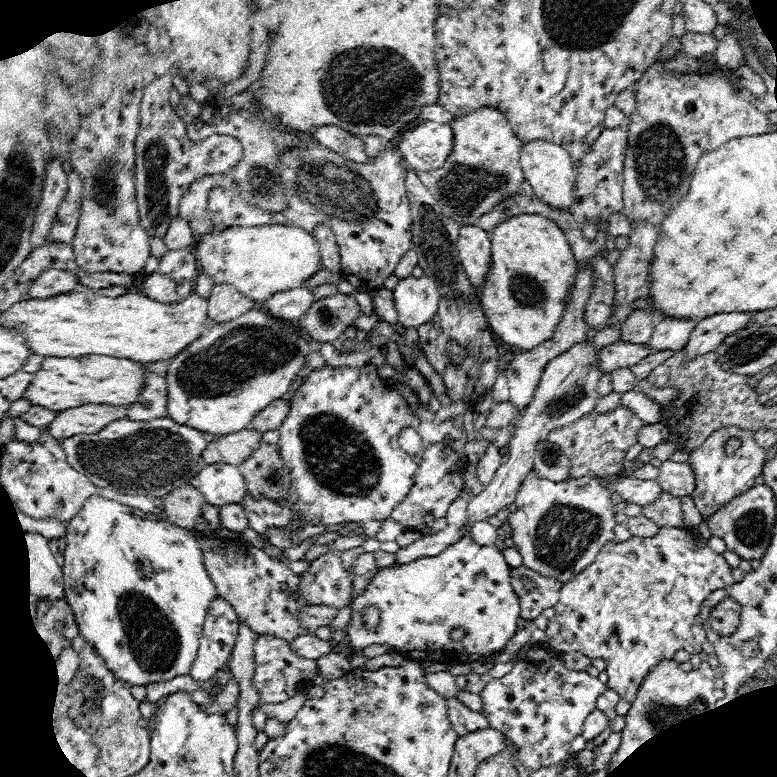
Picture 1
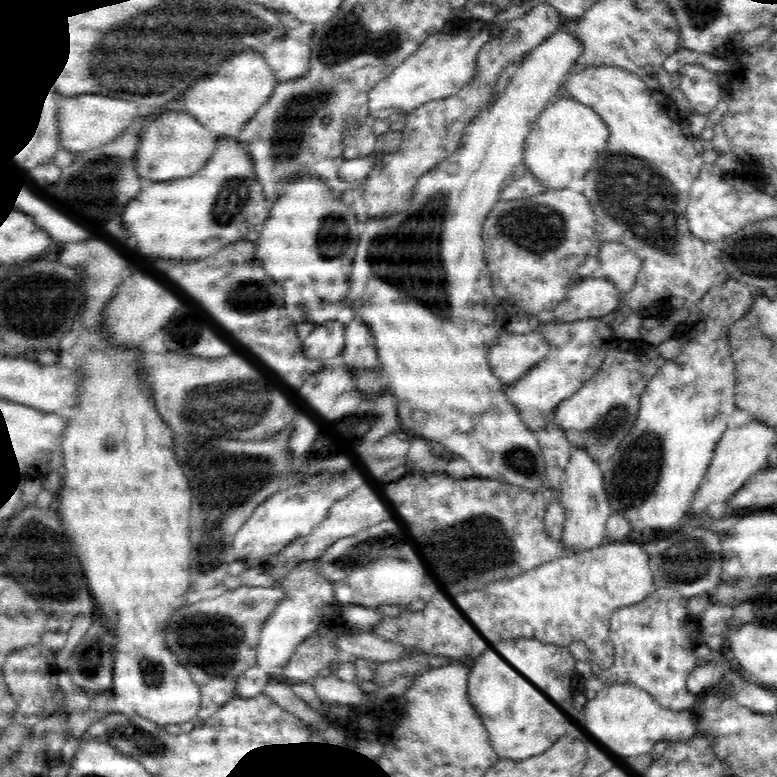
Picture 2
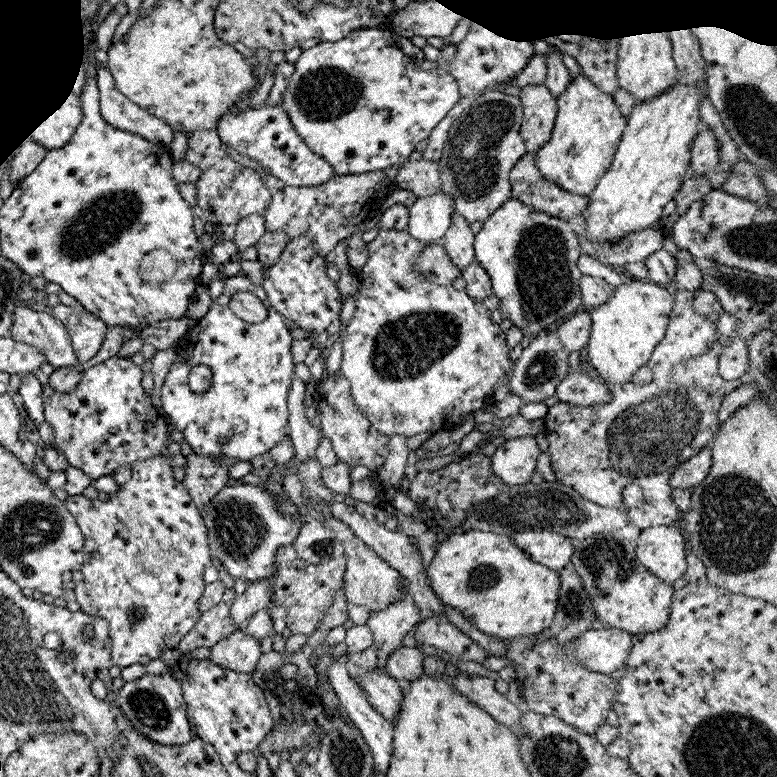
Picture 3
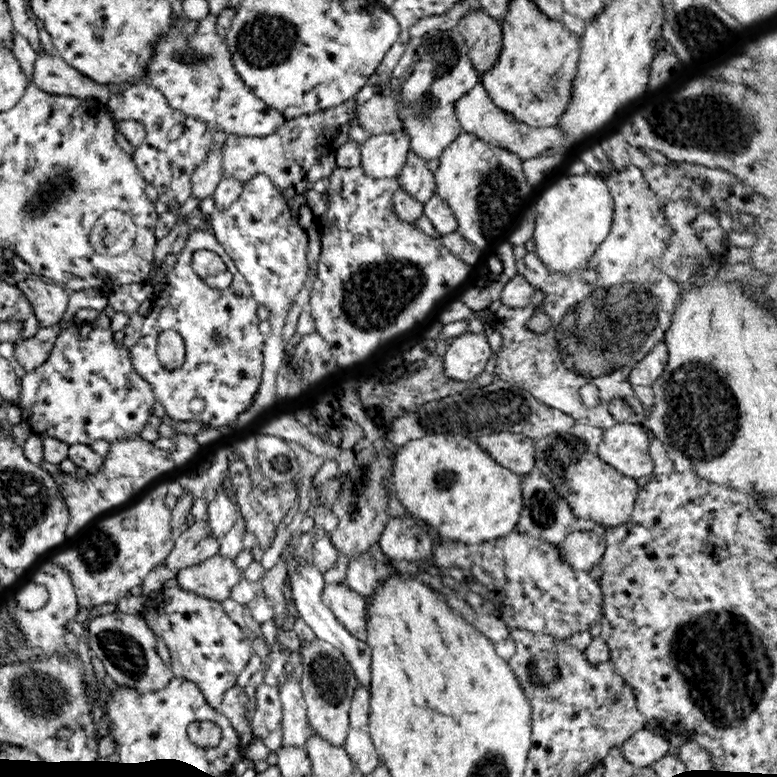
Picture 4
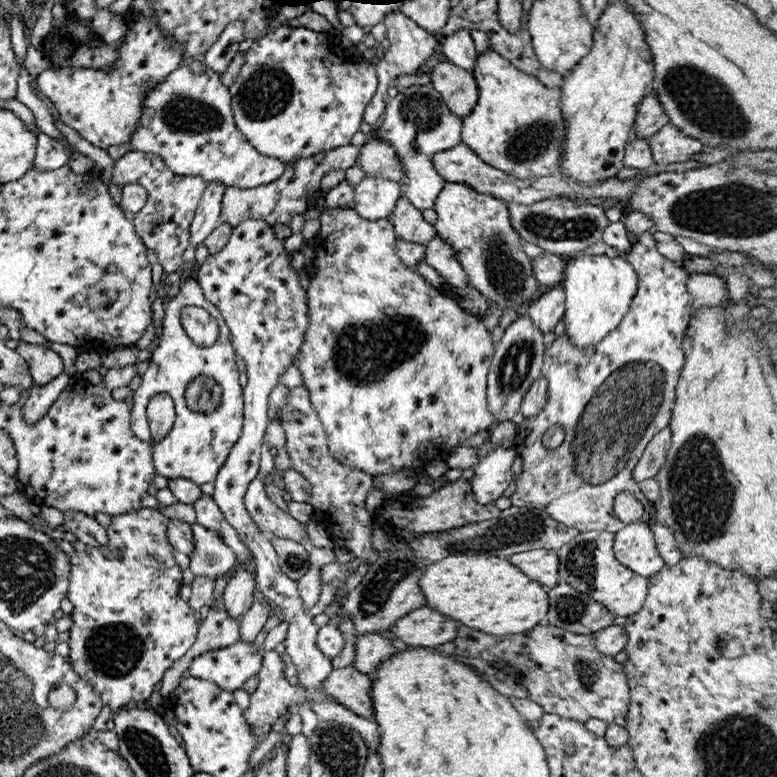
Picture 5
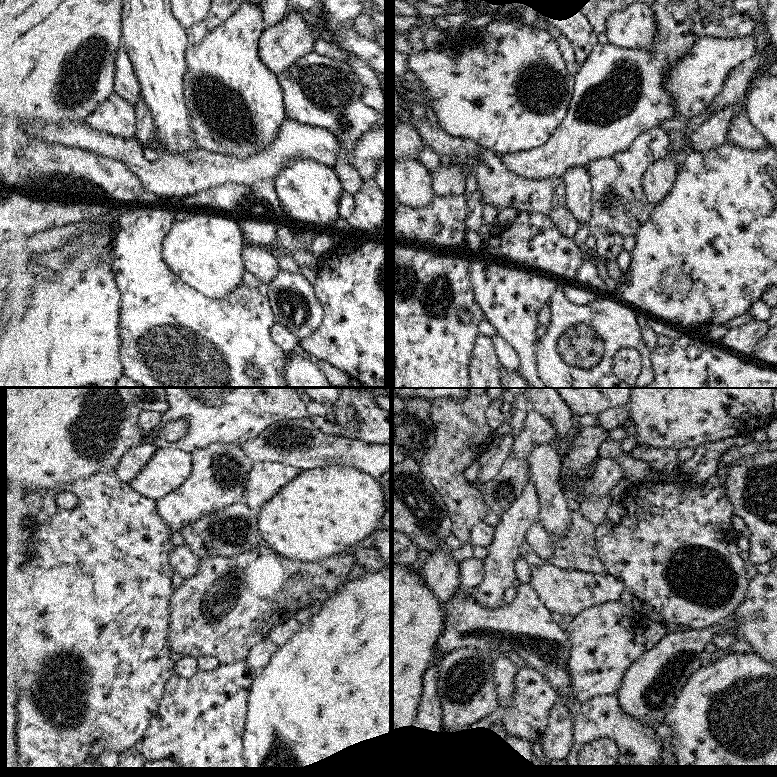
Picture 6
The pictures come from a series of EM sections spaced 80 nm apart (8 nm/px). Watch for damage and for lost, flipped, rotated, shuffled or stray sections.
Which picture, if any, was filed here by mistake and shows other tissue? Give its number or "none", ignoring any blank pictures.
2

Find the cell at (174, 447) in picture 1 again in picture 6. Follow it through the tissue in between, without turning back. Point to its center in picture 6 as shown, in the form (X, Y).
(320, 92)

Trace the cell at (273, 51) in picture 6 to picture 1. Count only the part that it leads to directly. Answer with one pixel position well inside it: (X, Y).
(88, 418)

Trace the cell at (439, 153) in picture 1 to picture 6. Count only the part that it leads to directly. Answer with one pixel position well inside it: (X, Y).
(165, 473)

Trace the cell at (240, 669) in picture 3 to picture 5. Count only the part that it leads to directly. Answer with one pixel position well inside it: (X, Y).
(229, 668)

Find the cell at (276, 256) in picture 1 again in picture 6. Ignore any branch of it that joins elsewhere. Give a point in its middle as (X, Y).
(208, 254)

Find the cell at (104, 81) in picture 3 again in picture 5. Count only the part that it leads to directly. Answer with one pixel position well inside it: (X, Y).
(52, 154)

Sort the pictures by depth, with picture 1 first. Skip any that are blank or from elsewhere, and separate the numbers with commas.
1, 3, 4, 5, 6

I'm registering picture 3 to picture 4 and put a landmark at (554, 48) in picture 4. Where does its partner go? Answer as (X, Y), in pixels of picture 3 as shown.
(610, 115)

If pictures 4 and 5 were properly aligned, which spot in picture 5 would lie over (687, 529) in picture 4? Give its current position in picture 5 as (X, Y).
(694, 624)

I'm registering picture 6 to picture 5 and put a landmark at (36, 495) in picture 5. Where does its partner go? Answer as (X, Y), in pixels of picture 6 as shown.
(759, 426)

